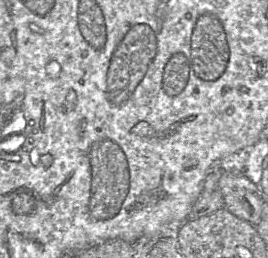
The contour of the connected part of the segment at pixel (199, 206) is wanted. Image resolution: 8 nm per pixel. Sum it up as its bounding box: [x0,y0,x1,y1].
[187,167,225,220]

